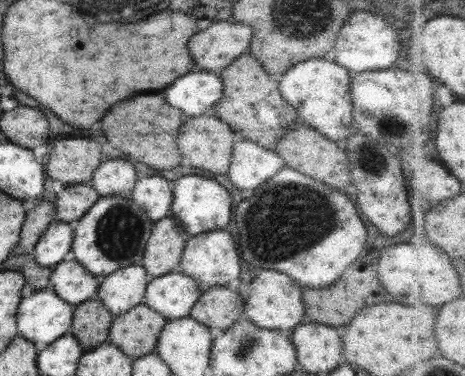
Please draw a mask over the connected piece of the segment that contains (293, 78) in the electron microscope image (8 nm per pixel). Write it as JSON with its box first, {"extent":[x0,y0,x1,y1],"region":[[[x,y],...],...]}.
{"extent":[279,58,355,143],"region":[[[319,58],[319,60],[305,60],[301,64],[291,66],[279,82],[279,92],[283,100],[297,110],[297,114],[301,116],[298,120],[307,122],[325,138],[341,143],[355,131],[347,84],[349,84],[349,76],[345,68],[337,66],[335,62],[327,62]]]}

